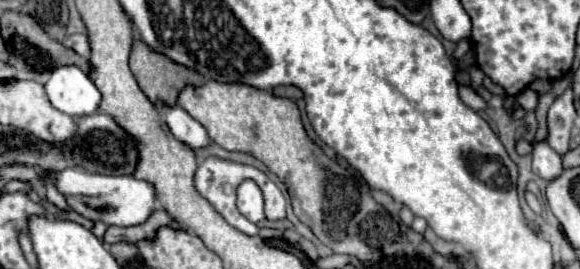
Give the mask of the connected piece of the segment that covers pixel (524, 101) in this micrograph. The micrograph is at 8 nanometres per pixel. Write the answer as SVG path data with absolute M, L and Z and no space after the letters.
M523 89L519 95L517 95L517 103L523 107L523 109L535 109L537 107L537 99L539 95L531 89Z

